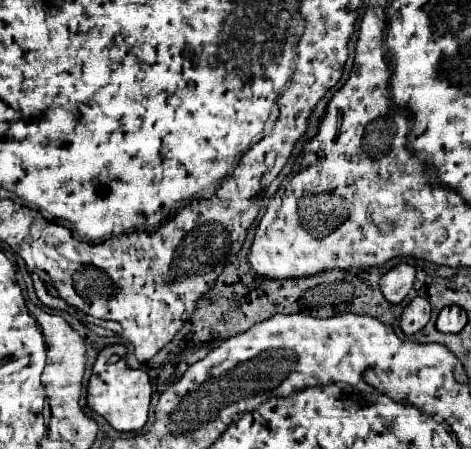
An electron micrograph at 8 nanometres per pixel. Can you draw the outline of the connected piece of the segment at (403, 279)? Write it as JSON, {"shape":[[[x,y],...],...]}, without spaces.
{"shape":[[[398,263],[388,273],[384,273],[380,279],[380,289],[384,297],[390,303],[400,303],[414,285],[414,273],[416,269],[410,263]]]}

